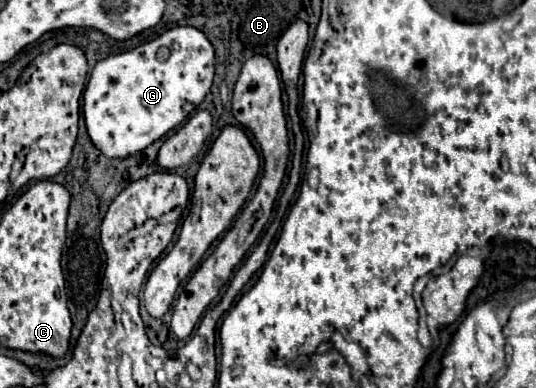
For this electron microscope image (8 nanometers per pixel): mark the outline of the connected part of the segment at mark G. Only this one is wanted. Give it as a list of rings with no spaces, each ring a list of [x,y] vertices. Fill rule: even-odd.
[[[177,25],[149,43],[143,43],[135,49],[99,61],[83,93],[83,117],[93,145],[107,157],[127,157],[147,149],[153,141],[161,139],[171,129],[179,127],[198,108],[199,103],[211,89],[213,75],[215,75],[213,45],[201,29],[189,25]],[[161,47],[169,49],[169,57],[163,61],[157,59],[157,51]]]

